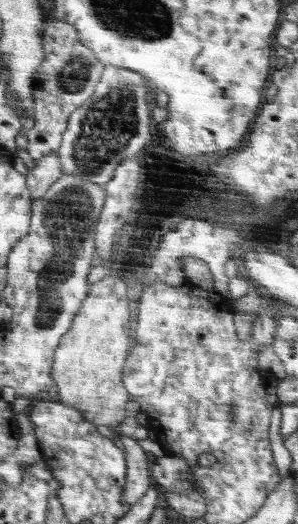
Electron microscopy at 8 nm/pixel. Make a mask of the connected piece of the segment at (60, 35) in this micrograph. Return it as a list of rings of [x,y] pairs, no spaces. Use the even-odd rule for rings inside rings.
[[[48,19],[44,43],[45,63],[36,81],[35,125],[27,133],[28,153],[36,164],[49,154],[60,151],[72,116],[96,93],[107,66],[92,47],[85,46],[79,28],[72,23]]]

